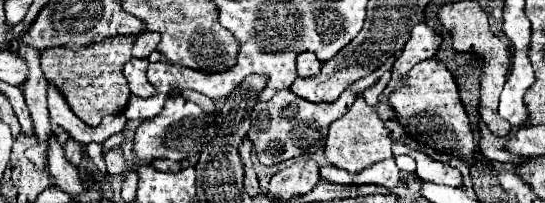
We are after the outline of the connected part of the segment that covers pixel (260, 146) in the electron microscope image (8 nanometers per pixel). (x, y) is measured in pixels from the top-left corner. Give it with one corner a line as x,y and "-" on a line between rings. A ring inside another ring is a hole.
390,57
380,69
376,69
370,75
358,79
354,85
350,85
340,95
340,99
336,103
310,103
310,101
304,101
304,99
296,97
288,89
278,91
266,103
258,103
256,109
252,111
252,127
248,131
248,137
252,139
252,143
256,147
260,163
274,165
274,163
282,163
282,161
292,159
292,157
314,155
316,151
320,151
324,147
330,123
340,119
350,109
350,105
356,99
356,95
360,95
366,87
370,87
374,81
378,81
384,71
392,69
392,63
394,63
394,57

